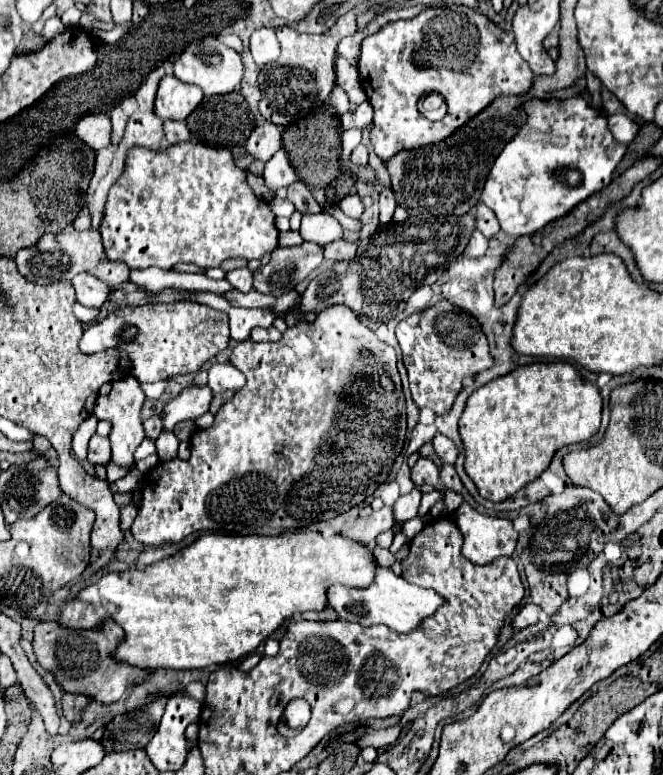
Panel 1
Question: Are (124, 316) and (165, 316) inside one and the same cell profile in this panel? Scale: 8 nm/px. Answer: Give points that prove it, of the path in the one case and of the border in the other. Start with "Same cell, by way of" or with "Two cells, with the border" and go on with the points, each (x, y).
Same cell, by way of (144, 315)

